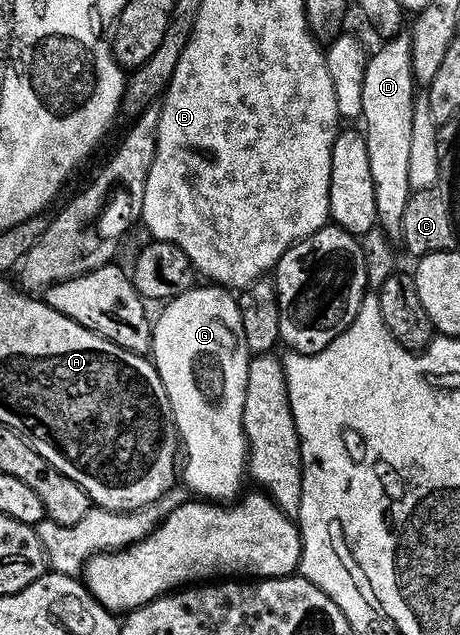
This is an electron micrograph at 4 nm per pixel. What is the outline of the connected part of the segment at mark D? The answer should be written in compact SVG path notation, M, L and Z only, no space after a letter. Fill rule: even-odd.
M401 33L385 39L376 52L367 56L362 77L360 113L366 153L370 153L370 177L374 181L374 205L379 226L389 237L399 236L402 213L413 189L408 177L410 143L413 136L418 84L412 73L410 41Z

